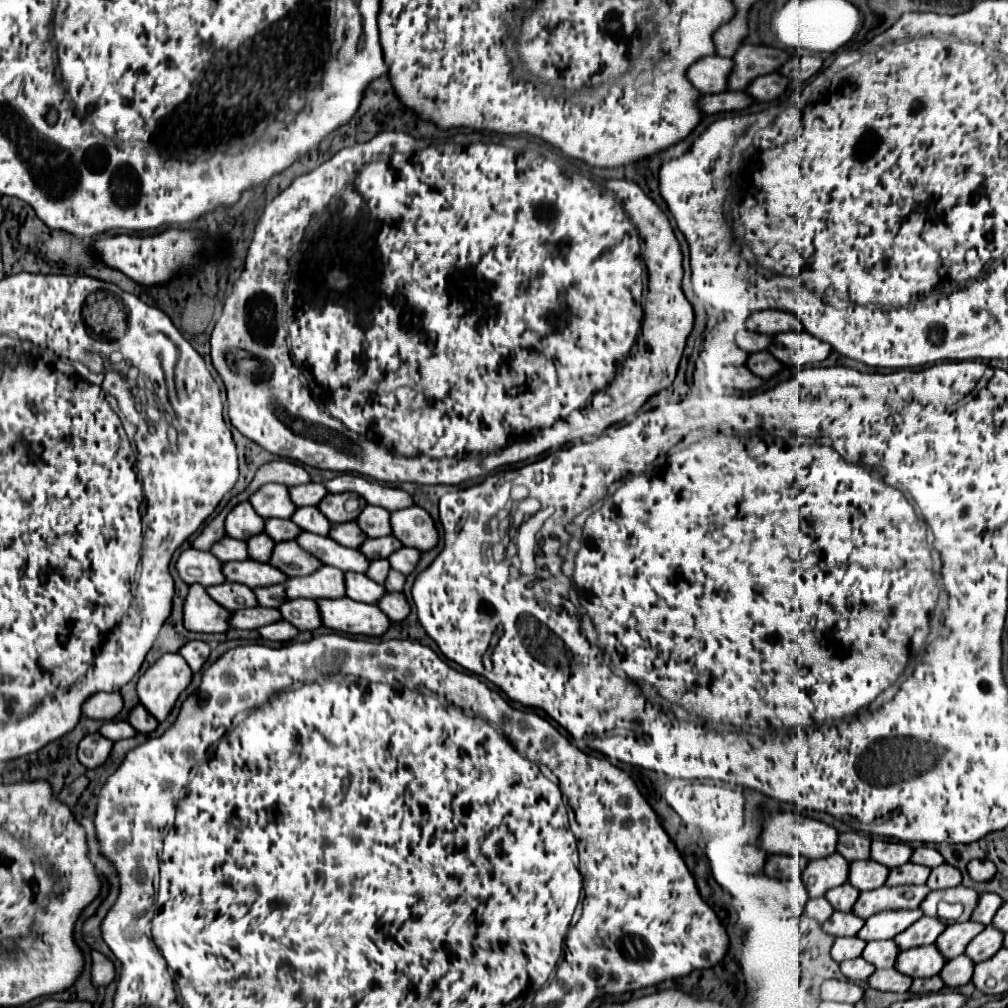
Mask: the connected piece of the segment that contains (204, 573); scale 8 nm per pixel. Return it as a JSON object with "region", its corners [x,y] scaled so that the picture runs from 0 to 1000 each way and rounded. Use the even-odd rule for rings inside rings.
{"region":[[[192,543],[181,547],[175,563],[177,563],[179,572],[187,580],[198,578],[198,580],[206,582],[206,580],[214,580],[214,578],[224,576],[220,572],[222,570],[220,568],[220,557],[206,547],[194,547]]]}

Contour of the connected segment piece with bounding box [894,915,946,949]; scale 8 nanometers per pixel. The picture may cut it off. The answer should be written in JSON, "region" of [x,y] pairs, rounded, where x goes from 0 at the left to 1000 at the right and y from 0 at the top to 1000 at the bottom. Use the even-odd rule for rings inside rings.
{"region":[[[917,908],[913,914],[909,914],[897,926],[889,928],[887,934],[889,934],[889,938],[893,941],[905,941],[905,939],[913,939],[913,938],[923,938],[923,936],[929,936],[931,928],[937,922],[938,922],[938,916],[935,916],[933,912]]]}

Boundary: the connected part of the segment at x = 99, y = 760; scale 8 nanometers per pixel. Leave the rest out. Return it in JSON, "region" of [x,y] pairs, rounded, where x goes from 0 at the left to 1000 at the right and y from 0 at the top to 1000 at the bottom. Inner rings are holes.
{"region":[[[99,727],[85,729],[77,739],[77,753],[79,753],[79,757],[83,761],[95,763],[107,753],[107,749],[111,745],[111,739],[113,737],[109,733],[105,733],[105,731],[101,731]]]}

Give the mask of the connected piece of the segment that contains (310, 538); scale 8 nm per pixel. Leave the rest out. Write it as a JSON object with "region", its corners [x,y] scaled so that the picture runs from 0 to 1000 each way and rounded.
{"region":[[[302,527],[294,539],[304,545],[306,549],[310,549],[313,555],[317,555],[321,561],[329,561],[335,563],[337,566],[353,566],[353,568],[363,568],[367,557],[355,547],[355,545],[347,545],[347,543],[339,543],[337,539],[333,539],[327,533],[319,533],[319,531],[312,531]]]}

